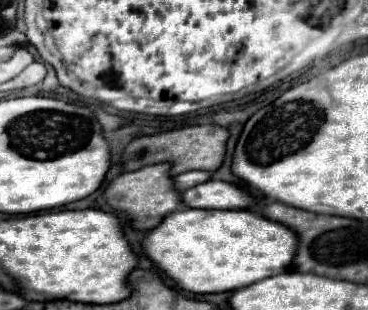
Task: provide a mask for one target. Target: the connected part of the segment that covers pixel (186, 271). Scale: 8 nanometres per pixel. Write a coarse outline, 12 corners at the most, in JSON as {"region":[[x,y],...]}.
{"region":[[182,209],[142,247],[182,289],[284,273],[298,235],[248,209]]}

